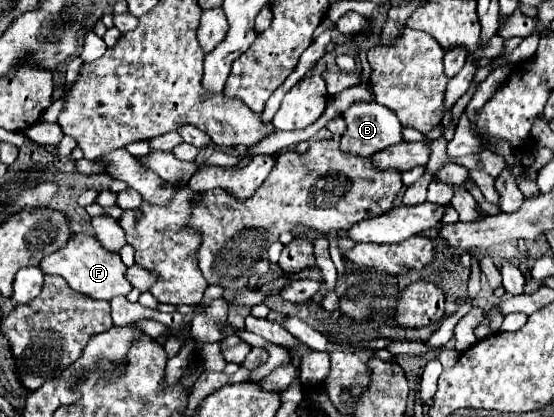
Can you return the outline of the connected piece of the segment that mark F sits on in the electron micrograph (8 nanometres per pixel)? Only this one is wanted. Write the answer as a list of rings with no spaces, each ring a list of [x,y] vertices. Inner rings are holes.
[[[83,233],[71,235],[67,245],[63,249],[55,251],[53,255],[47,255],[39,267],[47,275],[63,277],[71,285],[71,289],[75,289],[87,297],[93,297],[93,299],[109,301],[117,295],[127,295],[131,291],[131,285],[125,279],[127,267],[123,265],[121,257],[117,253],[107,253],[99,245],[99,241],[95,241],[95,237],[91,237],[91,235],[83,235]]]

